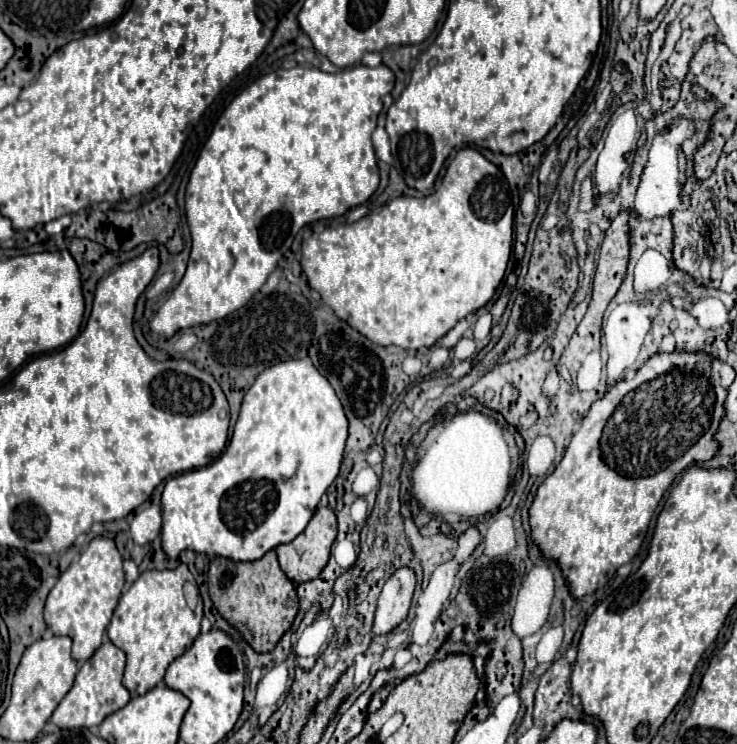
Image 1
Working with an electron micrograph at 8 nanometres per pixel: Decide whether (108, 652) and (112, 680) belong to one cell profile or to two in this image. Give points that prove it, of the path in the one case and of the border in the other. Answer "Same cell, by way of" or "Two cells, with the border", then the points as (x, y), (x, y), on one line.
Same cell, by way of (110, 666)

